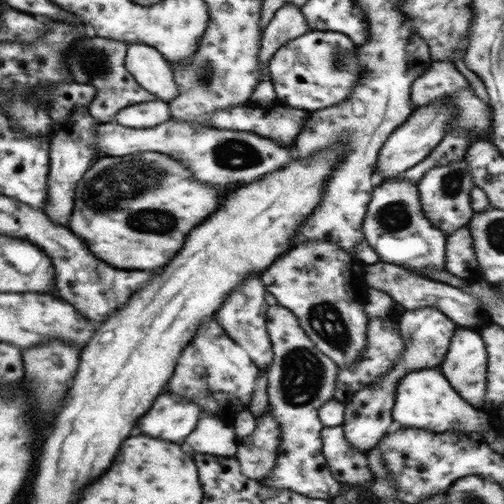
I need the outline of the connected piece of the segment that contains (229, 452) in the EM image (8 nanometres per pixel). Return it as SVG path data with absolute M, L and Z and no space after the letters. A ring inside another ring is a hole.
M218 416L202 418L196 430L186 438L186 442L202 454L214 454L235 458L239 441L234 434L234 426L226 426Z

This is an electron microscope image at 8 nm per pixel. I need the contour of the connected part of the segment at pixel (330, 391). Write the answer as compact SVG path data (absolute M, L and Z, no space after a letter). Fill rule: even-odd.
M269 306L266 330L270 335L274 358L268 367L268 408L282 427L278 458L274 470L260 480L272 489L290 489L308 498L332 501L342 486L332 476L322 454L322 429L318 409L334 398L339 367L308 338L296 315L284 306Z

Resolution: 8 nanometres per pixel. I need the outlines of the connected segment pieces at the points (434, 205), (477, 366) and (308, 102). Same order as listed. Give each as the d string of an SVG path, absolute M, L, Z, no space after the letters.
M460 159L458 161L450 161L442 166L432 167L418 181L417 187L422 211L432 221L432 225L440 227L447 236L452 231L468 225L470 218L473 216L470 190L475 187L468 161Z
M458 327L452 335L448 352L444 355L444 360L439 368L443 371L444 377L450 381L452 388L458 392L466 402L473 407L482 410L485 404L487 389L487 365L488 354L486 343L481 337L479 329L468 329Z
M310 28L300 37L288 40L269 62L269 76L278 102L311 112L348 100L362 78L362 65L356 57L357 46L347 35Z

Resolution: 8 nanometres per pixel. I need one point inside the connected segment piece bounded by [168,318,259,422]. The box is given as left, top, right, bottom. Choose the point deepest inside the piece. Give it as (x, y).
(214, 370)

